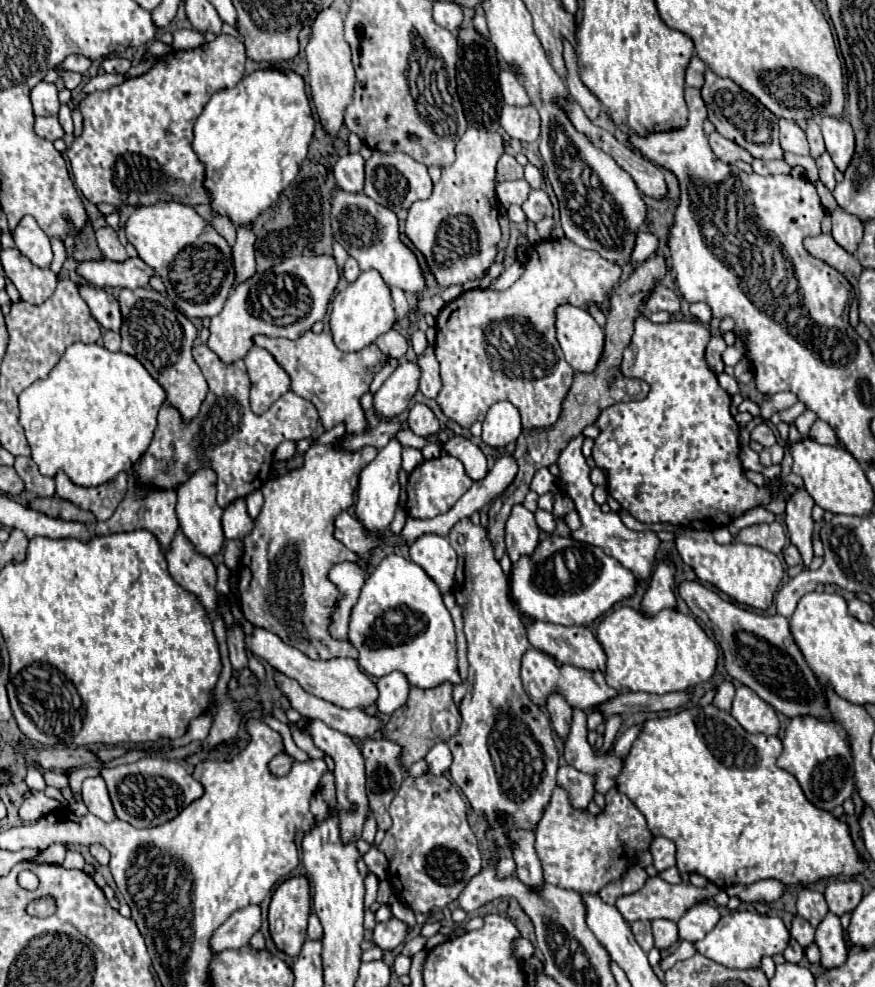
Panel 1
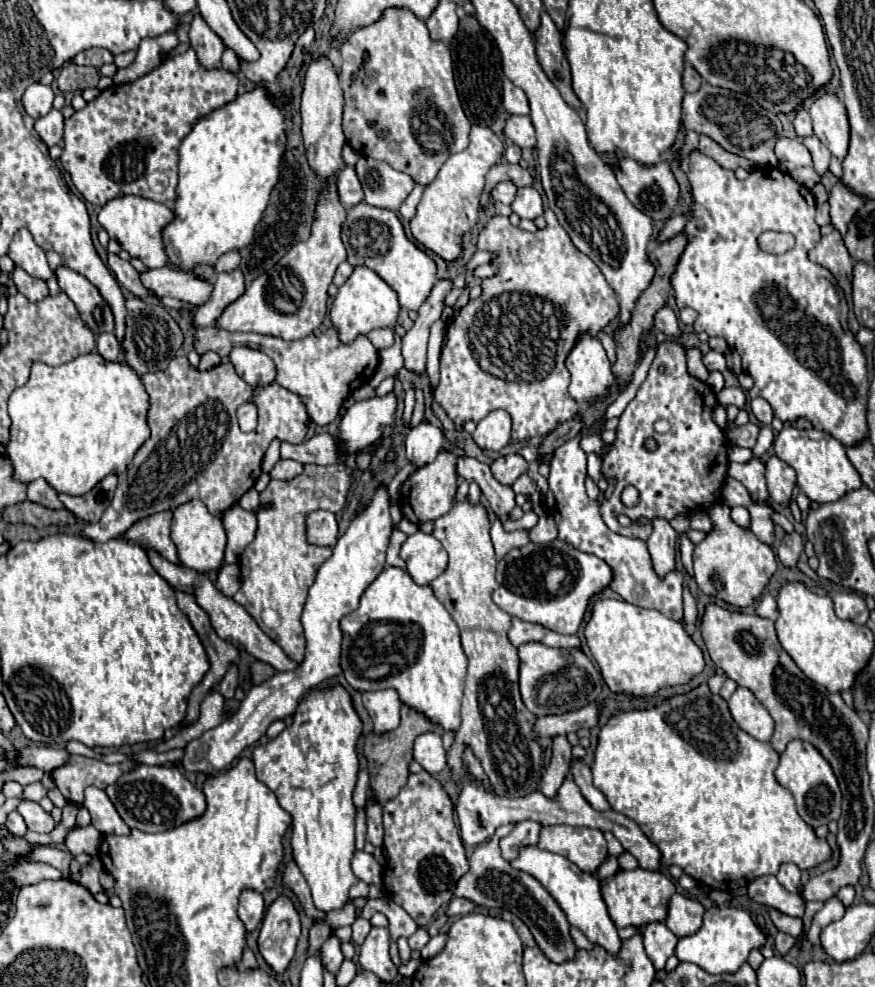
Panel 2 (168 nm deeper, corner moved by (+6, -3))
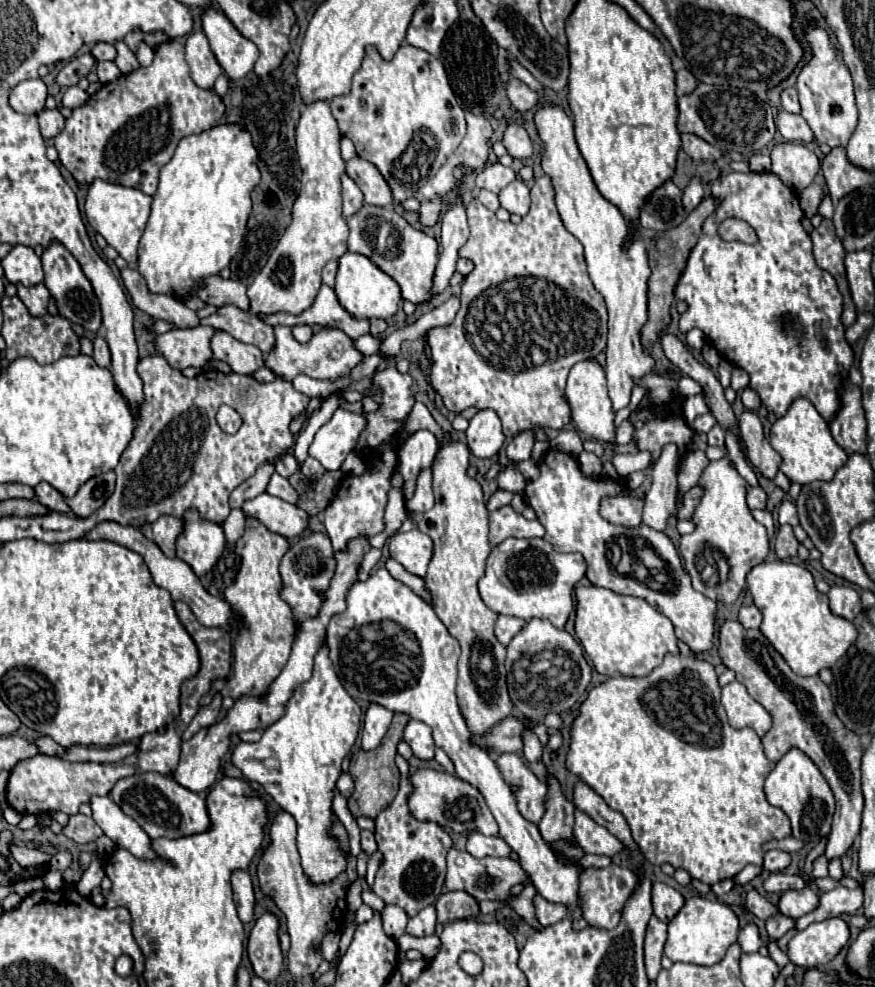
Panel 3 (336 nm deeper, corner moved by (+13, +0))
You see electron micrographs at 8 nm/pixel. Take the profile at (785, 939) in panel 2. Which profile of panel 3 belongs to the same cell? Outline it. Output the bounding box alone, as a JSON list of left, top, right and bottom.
[765,914,795,940]

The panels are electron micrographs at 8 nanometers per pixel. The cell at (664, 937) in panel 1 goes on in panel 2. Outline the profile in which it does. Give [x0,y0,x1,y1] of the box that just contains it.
[644,923,678,969]

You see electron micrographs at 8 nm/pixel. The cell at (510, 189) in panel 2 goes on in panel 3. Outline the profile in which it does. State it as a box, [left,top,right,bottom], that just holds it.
[477,164,517,194]

